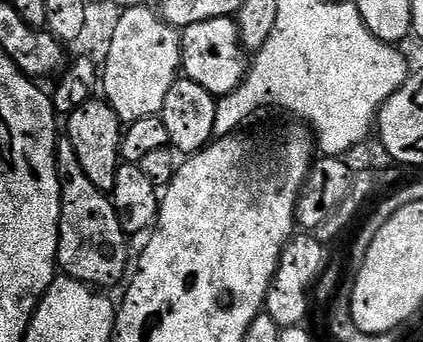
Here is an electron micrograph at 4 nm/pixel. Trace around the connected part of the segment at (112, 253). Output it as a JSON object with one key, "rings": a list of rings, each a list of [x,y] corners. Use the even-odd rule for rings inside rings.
{"rings":[[[66,137],[56,145],[56,172],[60,182],[60,236],[56,250],[59,270],[93,289],[108,289],[104,287],[114,286],[130,267],[129,240],[116,216],[116,206],[86,177],[78,153],[74,153],[74,145]]]}

